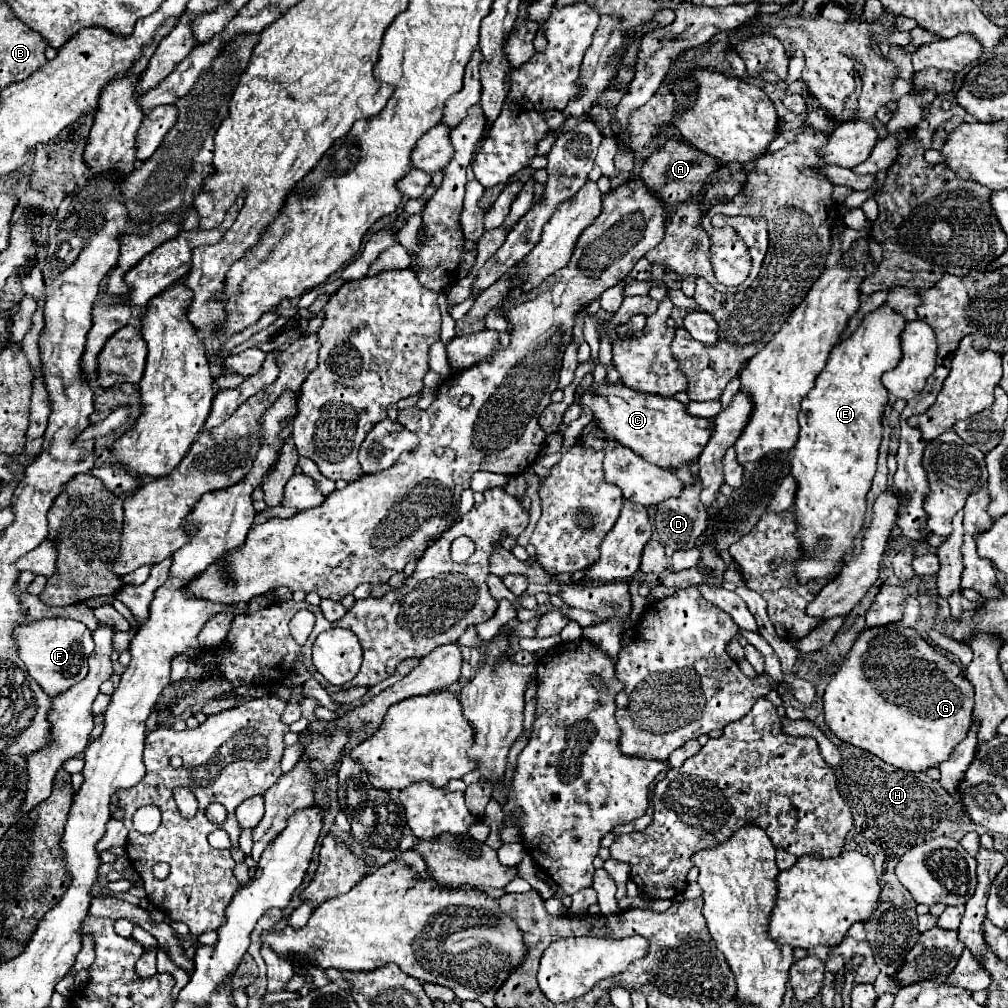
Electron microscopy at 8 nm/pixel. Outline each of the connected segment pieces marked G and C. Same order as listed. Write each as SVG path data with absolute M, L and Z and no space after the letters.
M902 623L862 631L824 693L826 725L840 741L870 751L904 771L926 771L946 761L954 747L966 739L966 731L972 725L972 709L974 687L964 677L962 667L942 657L914 629Z
M602 383L598 393L586 391L580 397L580 405L594 413L598 427L606 431L608 437L630 447L634 453L662 469L680 469L682 465L696 463L702 447L706 447L706 439L710 439L710 431L714 431L712 419L692 417L680 401L638 393L622 383L610 387Z

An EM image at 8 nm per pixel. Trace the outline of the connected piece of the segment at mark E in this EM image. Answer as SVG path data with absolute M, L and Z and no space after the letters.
M878 307L872 313L868 313L860 327L834 351L830 353L830 359L822 373L816 379L814 389L802 399L802 409L798 415L800 423L800 435L792 449L792 475L798 481L796 501L794 501L794 513L798 523L798 539L802 543L804 557L800 563L796 563L796 573L800 583L806 583L816 577L832 575L834 567L840 565L840 559L846 553L852 553L852 541L862 529L864 517L866 517L866 493L870 491L872 477L876 473L876 459L878 459L878 447L882 441L882 413L888 403L888 391L882 385L880 377L884 371L894 369L902 359L902 347L900 347L900 335L906 327L906 319L898 315L890 307Z

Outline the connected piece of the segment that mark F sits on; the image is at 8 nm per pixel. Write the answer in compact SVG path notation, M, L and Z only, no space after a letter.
M42 619L20 627L16 631L16 639L18 655L26 663L28 675L42 687L42 691L46 691L46 695L60 695L86 677L88 657L94 651L94 641L92 631L84 623L72 619Z

